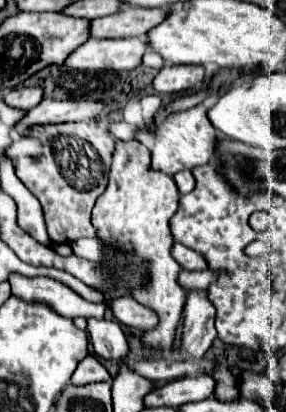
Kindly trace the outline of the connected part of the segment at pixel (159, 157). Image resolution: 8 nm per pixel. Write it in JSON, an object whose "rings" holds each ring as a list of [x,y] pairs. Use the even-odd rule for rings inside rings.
{"rings":[[[198,105],[194,109],[170,115],[162,125],[156,129],[156,139],[150,149],[152,153],[152,171],[162,171],[166,175],[176,175],[182,169],[194,169],[198,165],[206,165],[214,157],[214,143],[216,129],[206,119],[206,107]]]}

